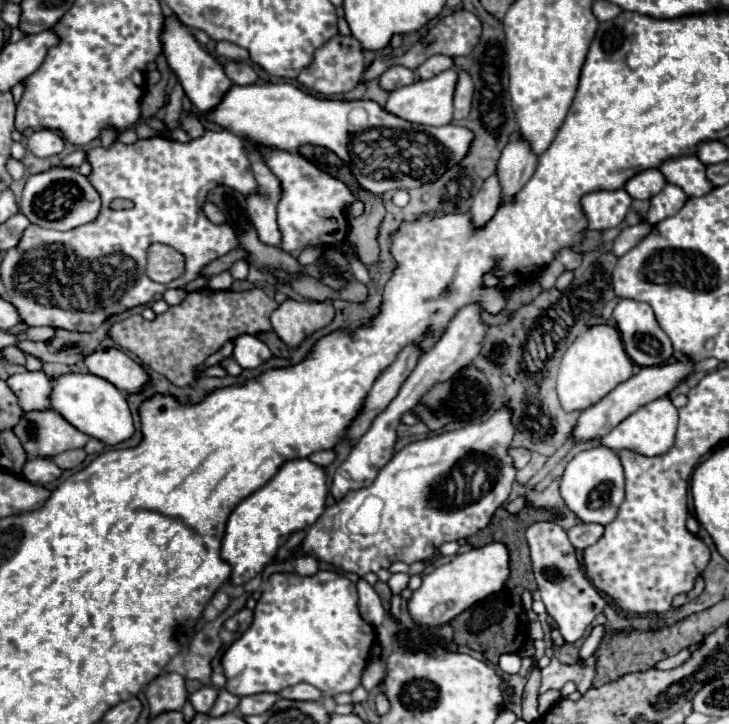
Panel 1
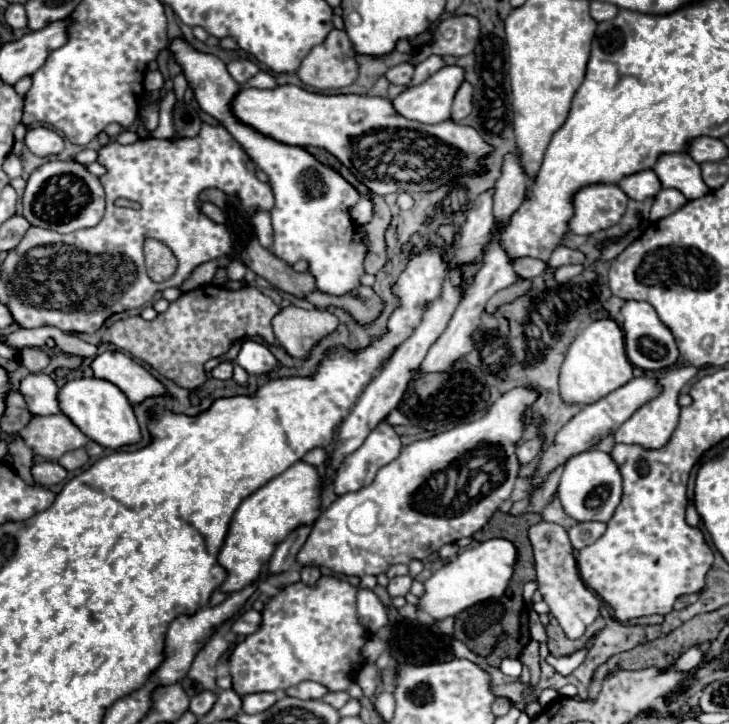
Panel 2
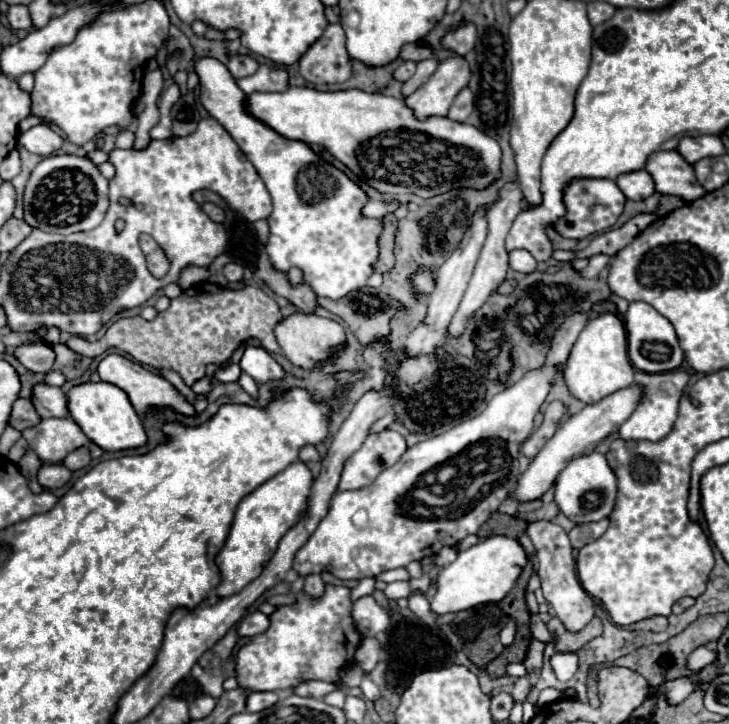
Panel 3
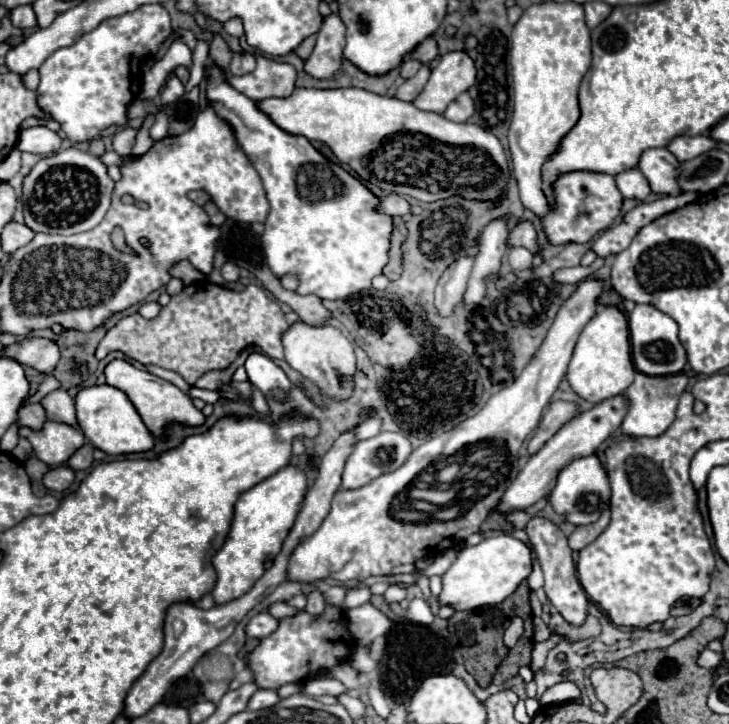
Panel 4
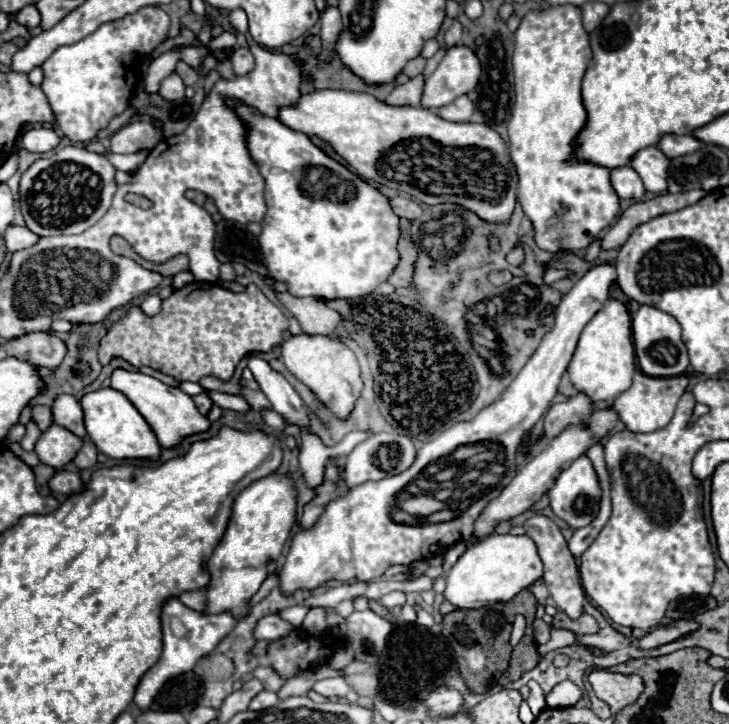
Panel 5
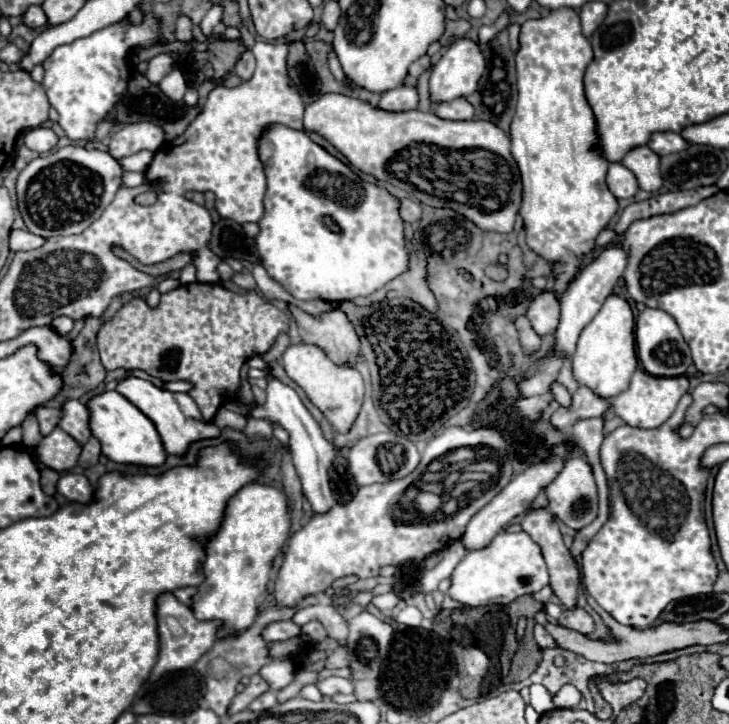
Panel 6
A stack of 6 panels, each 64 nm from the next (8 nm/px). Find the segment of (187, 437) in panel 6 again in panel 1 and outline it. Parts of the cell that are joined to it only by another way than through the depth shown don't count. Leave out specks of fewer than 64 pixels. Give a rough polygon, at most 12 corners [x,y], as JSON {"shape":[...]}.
{"shape":[[118,348],[84,358],[90,374],[138,394],[148,372]]}

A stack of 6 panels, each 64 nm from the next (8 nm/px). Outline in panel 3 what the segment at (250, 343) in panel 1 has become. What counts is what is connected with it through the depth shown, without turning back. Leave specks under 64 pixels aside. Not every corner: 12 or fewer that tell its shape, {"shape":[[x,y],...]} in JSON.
{"shape":[[246,348],[240,368],[256,384],[284,380],[282,366],[262,348]]}

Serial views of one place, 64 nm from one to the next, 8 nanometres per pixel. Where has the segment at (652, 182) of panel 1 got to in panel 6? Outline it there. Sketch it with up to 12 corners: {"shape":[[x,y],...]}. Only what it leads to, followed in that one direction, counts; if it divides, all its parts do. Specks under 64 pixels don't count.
{"shape":[[610,164],[606,186],[616,198],[632,198],[638,190],[634,174]]}

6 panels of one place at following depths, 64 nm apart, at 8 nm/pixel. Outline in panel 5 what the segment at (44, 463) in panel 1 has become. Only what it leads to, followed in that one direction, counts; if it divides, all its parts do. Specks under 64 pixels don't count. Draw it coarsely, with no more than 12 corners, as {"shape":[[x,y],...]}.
{"shape":[[58,470],[50,480],[56,494],[82,492],[78,472]]}

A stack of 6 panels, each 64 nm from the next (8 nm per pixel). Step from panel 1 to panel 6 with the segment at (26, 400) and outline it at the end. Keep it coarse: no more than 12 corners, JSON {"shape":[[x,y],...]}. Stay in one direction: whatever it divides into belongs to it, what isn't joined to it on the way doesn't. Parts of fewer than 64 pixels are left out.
{"shape":[[78,400],[62,406],[60,428],[84,446],[90,412]]}

